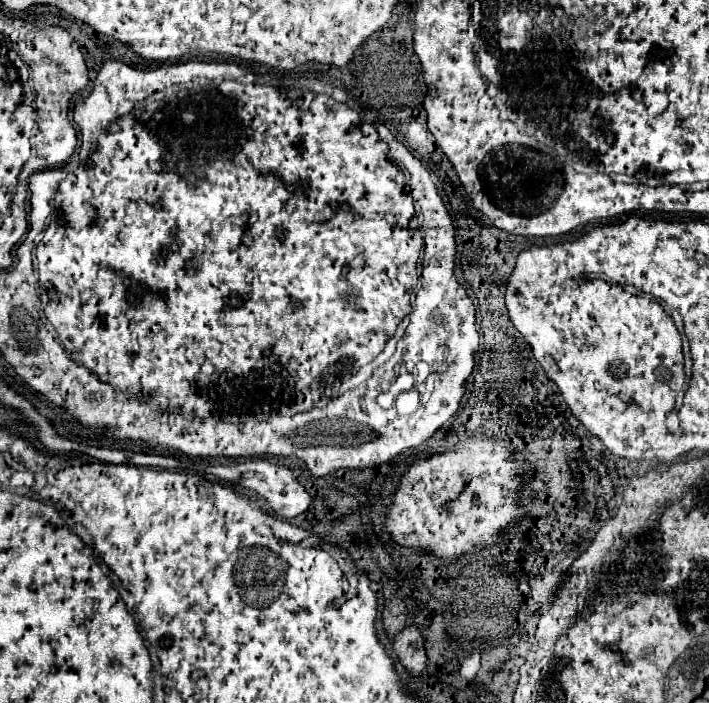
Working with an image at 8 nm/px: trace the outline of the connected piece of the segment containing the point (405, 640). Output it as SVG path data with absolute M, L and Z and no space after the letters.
M414 626L404 628L404 632L400 632L394 638L392 646L400 664L406 668L406 672L410 676L420 676L420 672L426 668L424 638L420 636L420 632Z

